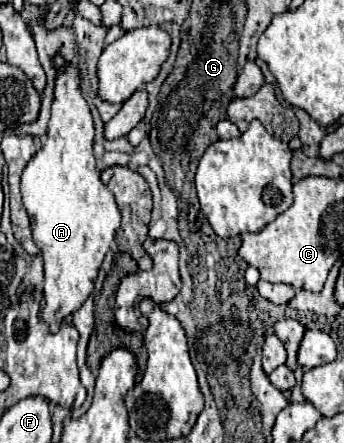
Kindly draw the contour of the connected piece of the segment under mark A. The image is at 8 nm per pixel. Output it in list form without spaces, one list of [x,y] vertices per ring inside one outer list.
[[[60,57],[54,59],[54,65],[60,69],[56,79],[54,103],[52,103],[52,117],[48,123],[48,135],[44,147],[30,159],[22,173],[22,201],[30,217],[32,237],[38,245],[42,259],[44,259],[44,309],[42,319],[48,323],[50,331],[56,333],[60,323],[80,309],[84,299],[90,297],[94,291],[94,281],[104,261],[104,255],[110,249],[116,229],[120,227],[120,211],[116,207],[114,195],[108,187],[100,181],[100,173],[96,169],[96,159],[92,153],[92,139],[94,139],[94,123],[90,115],[90,107],[80,93],[80,77],[78,71],[62,61]]]

